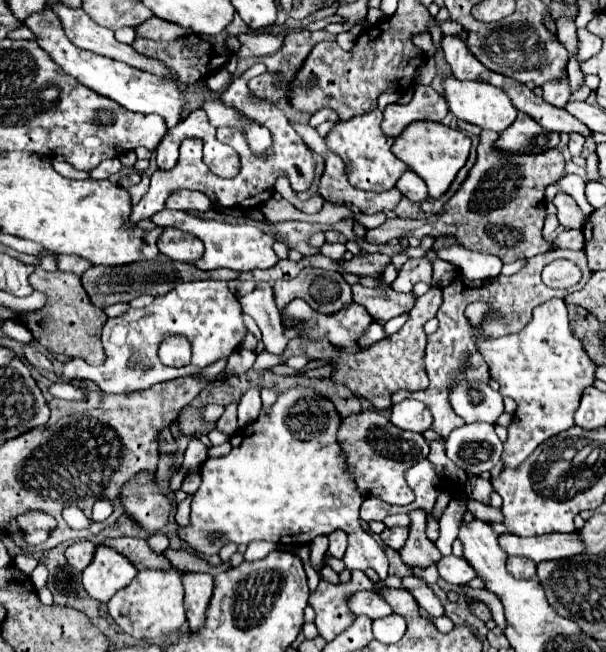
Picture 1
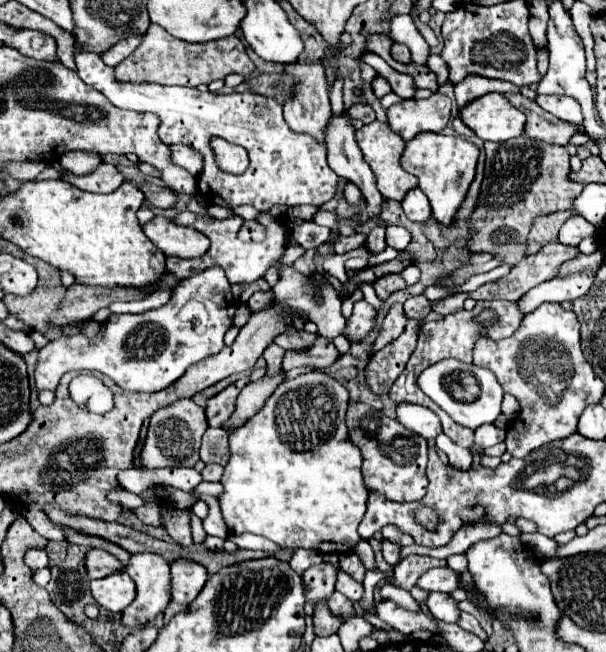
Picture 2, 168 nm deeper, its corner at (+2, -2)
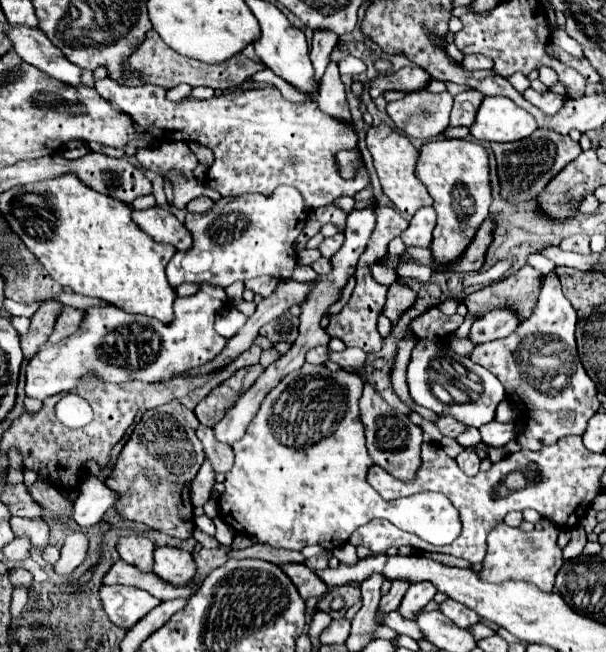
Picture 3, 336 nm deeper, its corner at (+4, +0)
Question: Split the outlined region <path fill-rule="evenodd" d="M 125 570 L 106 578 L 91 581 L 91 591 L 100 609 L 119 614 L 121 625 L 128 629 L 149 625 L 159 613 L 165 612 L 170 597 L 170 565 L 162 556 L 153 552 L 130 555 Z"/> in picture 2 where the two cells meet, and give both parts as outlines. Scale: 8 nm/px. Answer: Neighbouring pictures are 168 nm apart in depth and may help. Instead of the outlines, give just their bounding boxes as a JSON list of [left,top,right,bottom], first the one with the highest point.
[[121,552,170,629],[91,570,136,616]]

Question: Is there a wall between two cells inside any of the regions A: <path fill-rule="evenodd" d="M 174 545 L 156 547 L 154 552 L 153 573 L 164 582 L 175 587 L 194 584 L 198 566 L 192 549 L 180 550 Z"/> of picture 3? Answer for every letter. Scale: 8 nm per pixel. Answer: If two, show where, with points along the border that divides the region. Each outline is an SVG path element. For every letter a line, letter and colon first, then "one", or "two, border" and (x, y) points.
A: one

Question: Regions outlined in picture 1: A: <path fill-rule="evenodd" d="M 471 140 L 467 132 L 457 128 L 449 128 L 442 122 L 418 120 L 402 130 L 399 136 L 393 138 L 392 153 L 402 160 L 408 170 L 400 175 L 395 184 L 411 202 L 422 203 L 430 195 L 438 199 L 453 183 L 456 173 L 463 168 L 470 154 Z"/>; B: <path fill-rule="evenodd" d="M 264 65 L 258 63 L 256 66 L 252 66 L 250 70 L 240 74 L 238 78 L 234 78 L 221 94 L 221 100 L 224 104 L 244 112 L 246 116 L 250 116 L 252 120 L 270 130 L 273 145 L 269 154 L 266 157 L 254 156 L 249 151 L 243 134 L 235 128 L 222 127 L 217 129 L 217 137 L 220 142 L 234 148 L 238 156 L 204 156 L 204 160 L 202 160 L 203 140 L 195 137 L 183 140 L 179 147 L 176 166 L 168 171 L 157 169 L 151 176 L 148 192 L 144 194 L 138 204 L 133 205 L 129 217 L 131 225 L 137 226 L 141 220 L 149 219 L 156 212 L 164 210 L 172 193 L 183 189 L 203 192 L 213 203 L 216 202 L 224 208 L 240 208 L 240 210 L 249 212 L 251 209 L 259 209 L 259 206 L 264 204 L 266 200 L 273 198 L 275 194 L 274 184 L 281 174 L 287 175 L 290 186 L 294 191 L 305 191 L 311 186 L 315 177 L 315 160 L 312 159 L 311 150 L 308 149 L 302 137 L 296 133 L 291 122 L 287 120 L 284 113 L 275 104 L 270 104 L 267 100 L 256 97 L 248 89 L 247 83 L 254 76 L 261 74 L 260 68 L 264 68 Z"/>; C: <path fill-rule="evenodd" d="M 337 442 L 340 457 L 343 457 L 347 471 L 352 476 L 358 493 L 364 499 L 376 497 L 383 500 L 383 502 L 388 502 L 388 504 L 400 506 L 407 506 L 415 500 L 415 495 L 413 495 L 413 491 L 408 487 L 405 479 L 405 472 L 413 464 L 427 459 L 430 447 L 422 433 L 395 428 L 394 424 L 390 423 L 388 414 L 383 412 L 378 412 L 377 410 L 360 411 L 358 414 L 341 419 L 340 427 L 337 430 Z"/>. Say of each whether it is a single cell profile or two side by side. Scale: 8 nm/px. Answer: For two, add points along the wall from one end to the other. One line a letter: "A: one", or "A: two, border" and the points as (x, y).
A: two, border (409, 169), (424, 182), (428, 194)
B: two, border (238, 155), (238, 170), (232, 177), (222, 177), (214, 173), (205, 165), (204, 160)
C: one

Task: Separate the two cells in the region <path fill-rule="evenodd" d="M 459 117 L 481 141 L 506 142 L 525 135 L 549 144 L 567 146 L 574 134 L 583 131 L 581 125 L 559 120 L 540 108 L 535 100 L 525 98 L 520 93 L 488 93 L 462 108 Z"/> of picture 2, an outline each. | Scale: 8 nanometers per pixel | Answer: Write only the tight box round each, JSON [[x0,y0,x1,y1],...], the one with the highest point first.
[[460,92,527,142],[503,93,583,146]]

